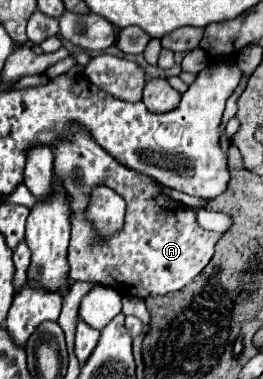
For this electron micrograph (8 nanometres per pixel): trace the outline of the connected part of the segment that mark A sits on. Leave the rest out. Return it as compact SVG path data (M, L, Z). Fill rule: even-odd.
M78 133L54 147L54 173L68 191L72 203L72 237L68 247L70 279L110 285L124 297L166 295L186 287L212 259L220 233L206 231L196 223L196 211L164 195L152 179L116 163L86 133ZM98 185L120 193L126 201L124 227L112 237L102 237L86 217L88 197Z

